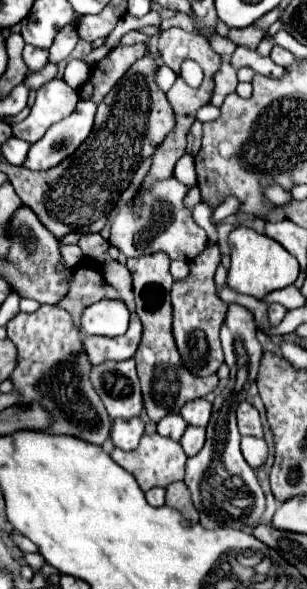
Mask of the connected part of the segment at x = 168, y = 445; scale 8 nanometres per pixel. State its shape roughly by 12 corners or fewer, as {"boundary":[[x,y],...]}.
{"boundary":[[159,434],[111,452],[143,492],[183,480],[185,452]]}

